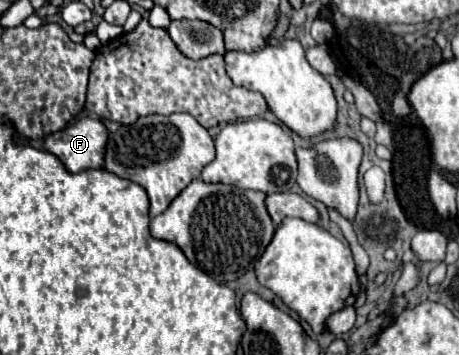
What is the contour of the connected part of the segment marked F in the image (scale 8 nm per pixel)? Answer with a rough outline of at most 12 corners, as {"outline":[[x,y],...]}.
{"outline":[[83,117],[45,139],[67,171],[101,169],[107,127]]}

